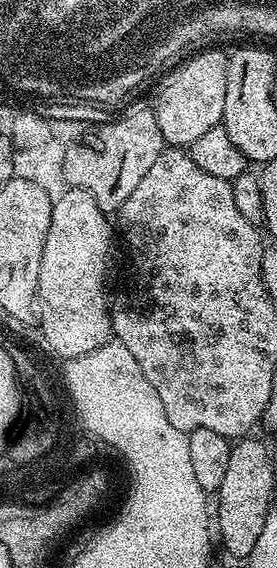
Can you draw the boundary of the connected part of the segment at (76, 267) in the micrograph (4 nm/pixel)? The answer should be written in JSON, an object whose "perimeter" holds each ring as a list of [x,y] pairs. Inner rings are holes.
{"perimeter":[[[70,187],[63,190],[62,196],[53,200],[54,208],[52,209],[52,221],[48,225],[48,237],[44,237],[44,257],[40,257],[40,281],[38,282],[38,309],[36,312],[37,326],[42,326],[42,339],[59,355],[62,361],[75,359],[84,353],[92,353],[92,349],[96,349],[100,345],[104,345],[112,335],[110,326],[110,308],[108,306],[108,295],[106,299],[106,282],[110,279],[110,258],[114,255],[114,243],[116,247],[116,235],[112,230],[112,223],[108,220],[107,212],[100,209],[100,205],[96,205],[96,197],[92,197],[92,193],[84,193],[84,189],[76,189]]]}

